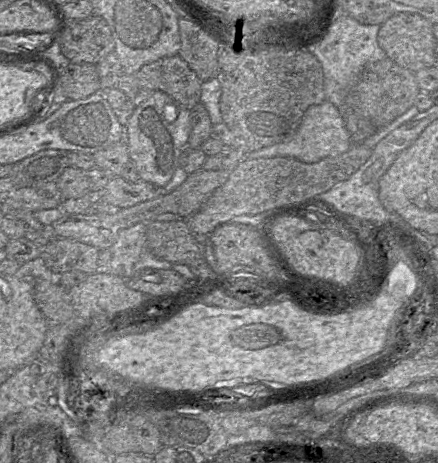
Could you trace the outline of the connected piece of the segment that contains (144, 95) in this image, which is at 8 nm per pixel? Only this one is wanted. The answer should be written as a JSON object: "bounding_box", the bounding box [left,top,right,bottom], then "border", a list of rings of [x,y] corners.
{"bounding_box":[116,55,203,110],"border":[[[175,55],[147,64],[134,74],[122,75],[116,84],[116,88],[130,98],[135,106],[146,101],[155,91],[162,91],[185,108],[192,110],[200,102],[202,83],[203,81],[189,67],[187,62],[179,55]]]}

